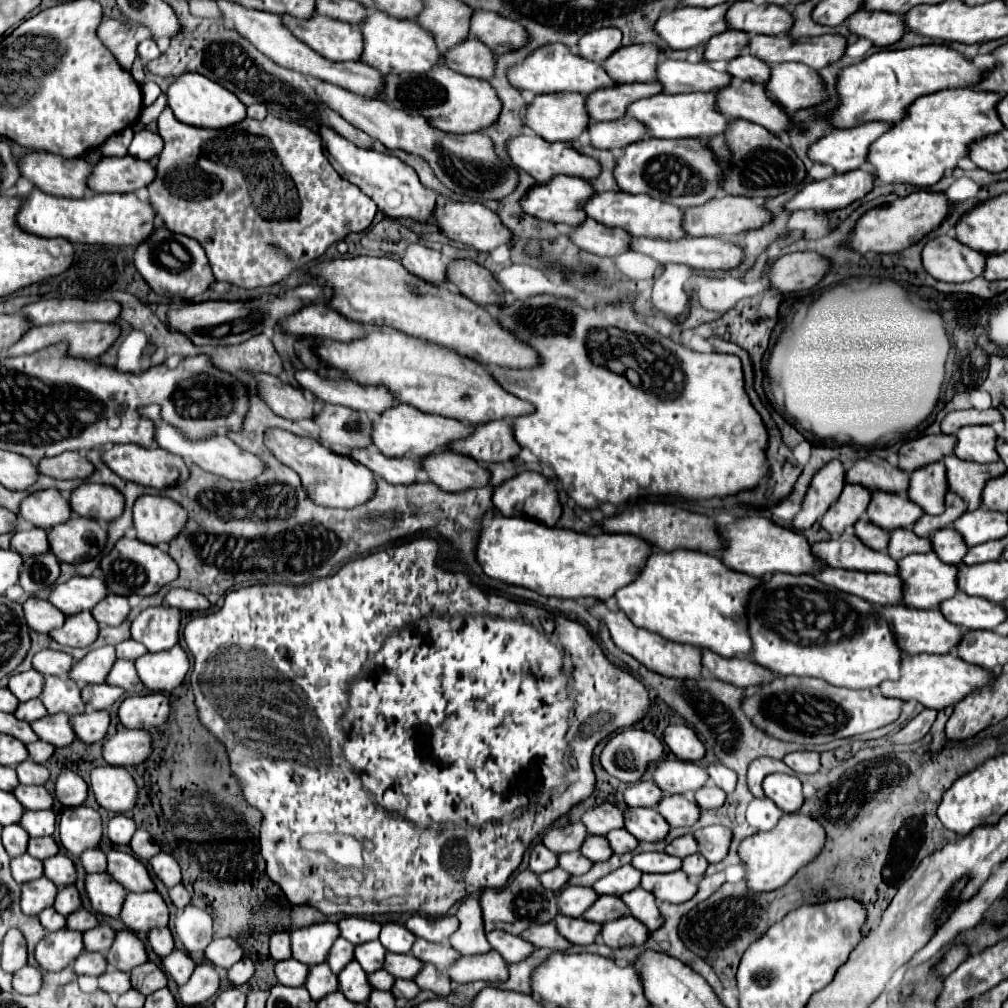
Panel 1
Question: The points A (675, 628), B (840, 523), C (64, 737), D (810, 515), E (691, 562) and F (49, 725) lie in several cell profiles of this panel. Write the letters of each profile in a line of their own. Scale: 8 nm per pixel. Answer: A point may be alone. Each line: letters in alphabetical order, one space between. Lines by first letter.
A E
B
C F
D

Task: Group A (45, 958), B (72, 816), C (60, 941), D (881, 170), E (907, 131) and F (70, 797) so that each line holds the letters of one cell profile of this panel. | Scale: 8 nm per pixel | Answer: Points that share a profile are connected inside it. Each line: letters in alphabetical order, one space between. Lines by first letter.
A C
B
D E
F

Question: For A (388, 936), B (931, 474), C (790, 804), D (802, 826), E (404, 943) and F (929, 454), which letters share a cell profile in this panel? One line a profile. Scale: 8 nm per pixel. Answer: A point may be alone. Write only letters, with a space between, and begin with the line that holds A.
A E
B
C
D
F

